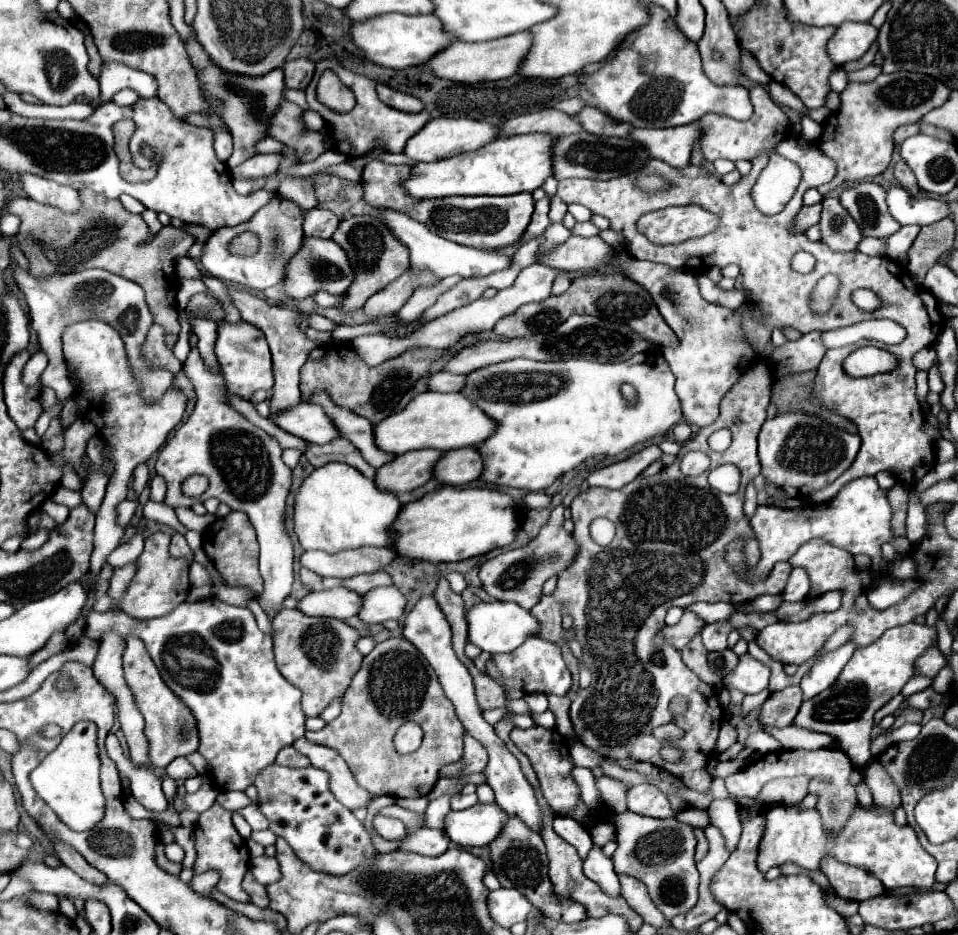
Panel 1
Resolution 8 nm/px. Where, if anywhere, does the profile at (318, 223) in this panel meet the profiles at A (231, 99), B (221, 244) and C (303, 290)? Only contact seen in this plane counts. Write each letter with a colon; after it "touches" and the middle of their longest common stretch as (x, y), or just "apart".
A: apart
B: touches (302, 224)
C: touches (319, 237)

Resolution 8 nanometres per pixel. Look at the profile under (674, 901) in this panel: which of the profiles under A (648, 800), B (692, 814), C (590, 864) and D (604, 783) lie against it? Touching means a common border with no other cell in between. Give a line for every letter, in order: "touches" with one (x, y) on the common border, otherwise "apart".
A: touches (648, 816)
B: touches (683, 823)
C: touches (613, 866)
D: touches (619, 812)

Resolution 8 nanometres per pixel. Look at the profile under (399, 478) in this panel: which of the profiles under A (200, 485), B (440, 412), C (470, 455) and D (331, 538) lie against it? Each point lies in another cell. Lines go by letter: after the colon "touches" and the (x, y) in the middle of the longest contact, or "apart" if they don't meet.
A: apart
B: touches (418, 449)
C: touches (434, 464)
D: touches (382, 491)

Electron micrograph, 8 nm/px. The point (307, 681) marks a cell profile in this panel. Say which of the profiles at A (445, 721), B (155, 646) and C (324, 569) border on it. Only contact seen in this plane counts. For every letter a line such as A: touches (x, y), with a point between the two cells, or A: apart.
A: touches (352, 676)
B: touches (286, 678)
C: apart

